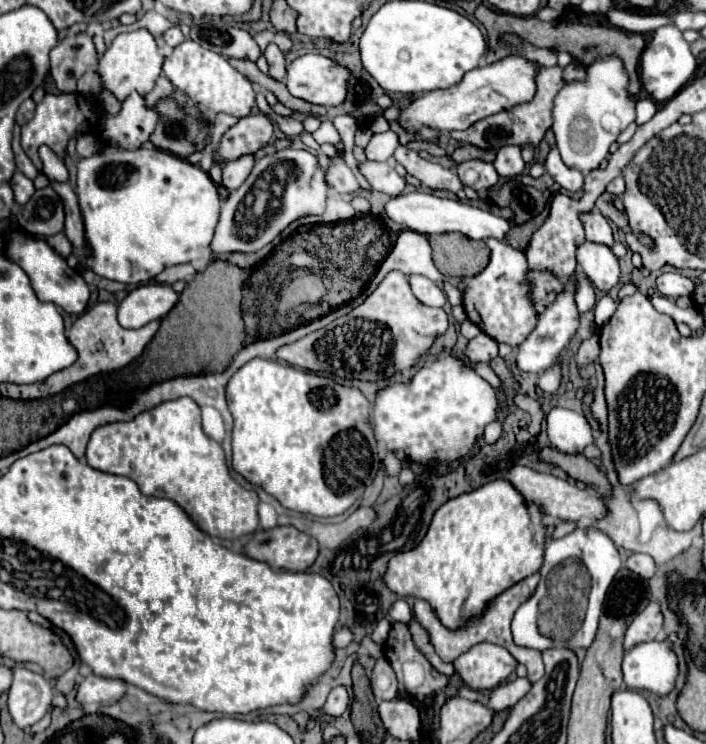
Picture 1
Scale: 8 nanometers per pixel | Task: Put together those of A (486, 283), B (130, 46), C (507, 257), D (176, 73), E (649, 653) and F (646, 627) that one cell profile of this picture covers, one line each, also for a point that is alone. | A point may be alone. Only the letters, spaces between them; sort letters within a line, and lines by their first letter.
A C
B
D
E
F

